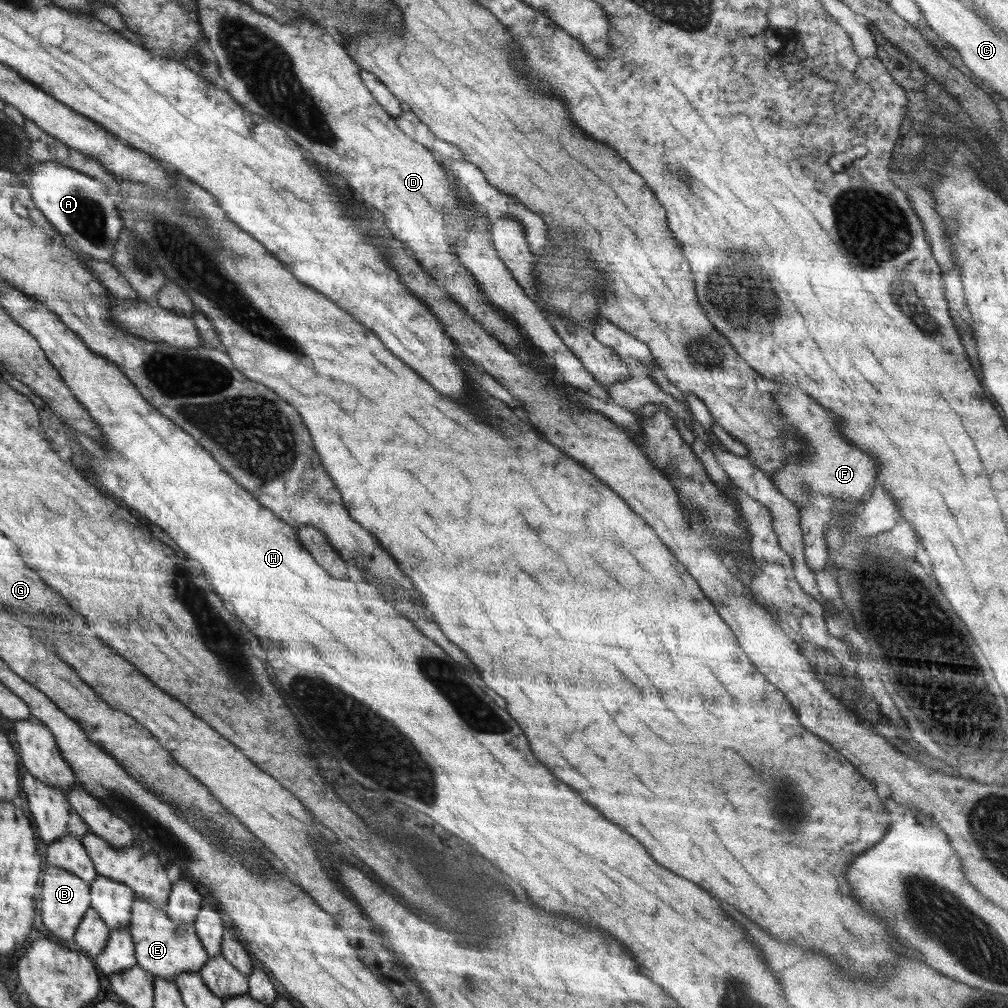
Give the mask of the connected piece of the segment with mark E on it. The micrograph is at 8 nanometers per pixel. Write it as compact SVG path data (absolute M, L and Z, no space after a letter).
M135 900L128 929L131 932L137 964L155 977L173 980L183 972L199 973L210 958L194 925L176 924L165 909L150 906L142 900Z

